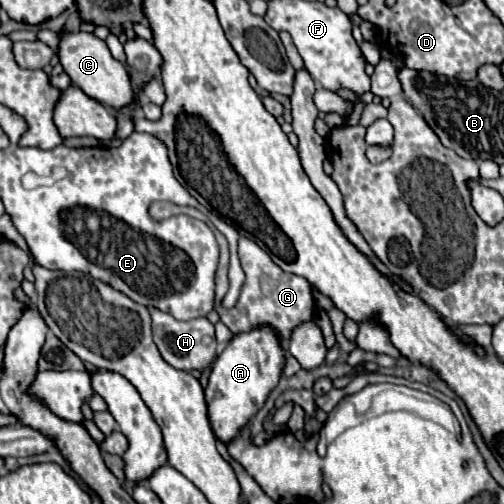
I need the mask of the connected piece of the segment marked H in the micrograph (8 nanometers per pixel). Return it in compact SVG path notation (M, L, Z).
M150 309L152 317L152 335L154 343L166 363L180 371L192 371L192 369L206 369L212 365L216 357L216 337L214 337L214 325L206 317L198 317L192 321L178 321L170 313L164 313L160 309Z

